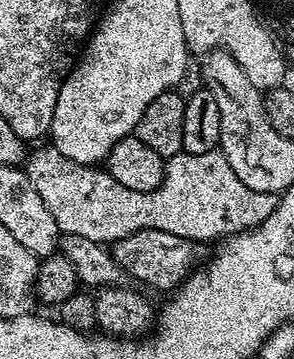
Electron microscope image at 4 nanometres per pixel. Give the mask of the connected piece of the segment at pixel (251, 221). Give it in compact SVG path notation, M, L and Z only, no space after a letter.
M49 144L46 150L37 150L28 155L23 163L27 180L35 184L35 192L43 196L43 204L47 204L47 212L55 216L55 224L62 235L83 236L83 240L95 240L102 244L118 242L123 236L131 236L140 230L158 230L171 232L175 236L190 238L193 242L209 244L212 238L224 240L230 234L242 234L245 230L253 230L265 220L277 207L278 195L267 192L255 192L255 188L247 188L235 172L231 172L231 164L222 156L220 149L202 154L179 153L165 163L165 179L151 192L131 192L131 188L123 188L104 169L92 166L80 166L75 160L67 160L57 151L57 147Z

